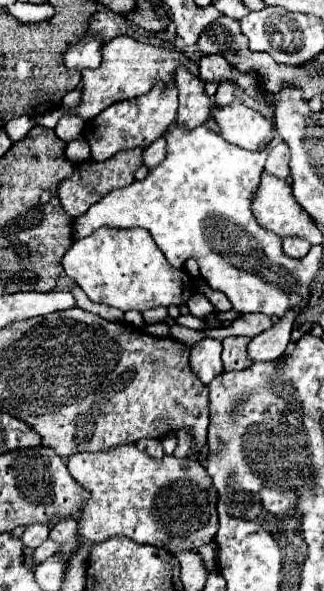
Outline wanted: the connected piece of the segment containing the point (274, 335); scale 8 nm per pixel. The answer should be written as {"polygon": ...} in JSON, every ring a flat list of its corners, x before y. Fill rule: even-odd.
{"polygon":[[289,308,285,316,273,328,255,336,249,342,249,358,253,362,279,358,291,340,291,330,293,330,293,322,297,314,299,314,299,308]]}

